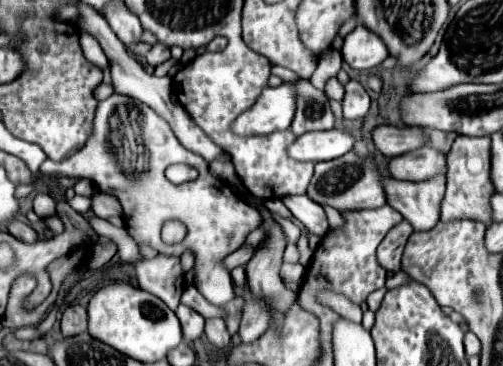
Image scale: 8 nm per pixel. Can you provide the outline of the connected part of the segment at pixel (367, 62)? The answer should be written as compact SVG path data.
M357 25L343 39L341 55L343 61L353 69L373 69L389 55L389 51L375 33L371 33L363 25Z

